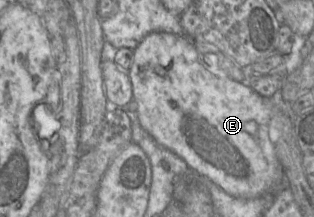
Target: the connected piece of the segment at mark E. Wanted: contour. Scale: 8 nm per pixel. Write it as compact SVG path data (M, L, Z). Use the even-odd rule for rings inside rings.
M152 32L148 34L134 49L133 61L127 73L132 84L133 101L137 104L135 118L141 127L149 133L160 146L181 157L198 178L211 181L229 195L244 199L257 198L277 187L285 180L284 169L277 158L274 145L268 135L273 107L280 106L278 96L273 99L264 98L256 93L247 82L237 82L228 77L217 77L210 73L200 62L193 38L188 35L178 36L166 32Z

